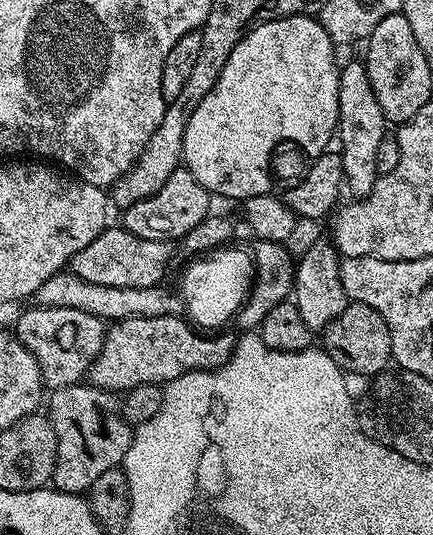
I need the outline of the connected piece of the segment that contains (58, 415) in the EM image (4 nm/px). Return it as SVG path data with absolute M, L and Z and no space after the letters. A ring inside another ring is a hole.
M87 382L54 389L49 404L50 400L49 419L57 434L57 462L51 484L60 492L86 493L105 470L122 465L131 445L132 425L125 419L120 401L115 401L116 393L93 388Z

